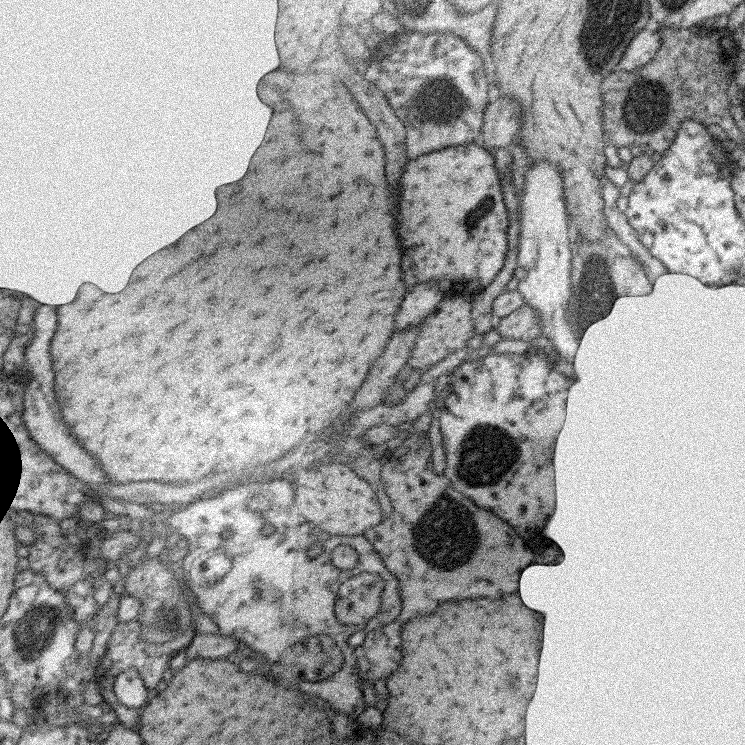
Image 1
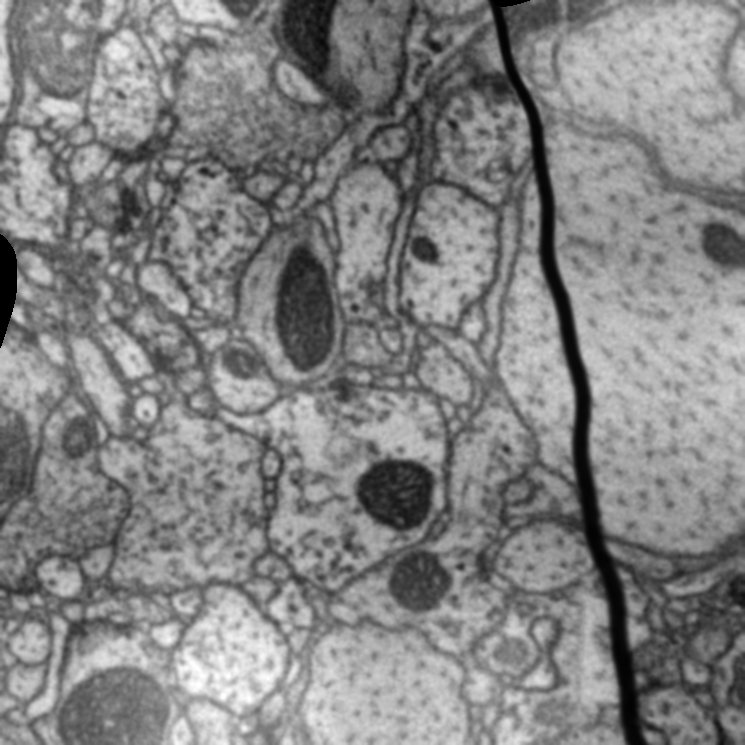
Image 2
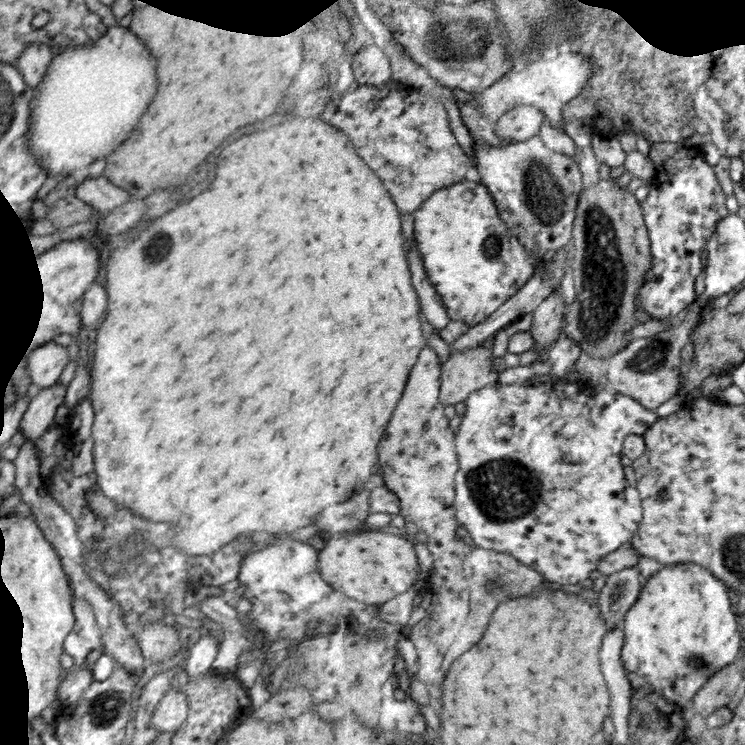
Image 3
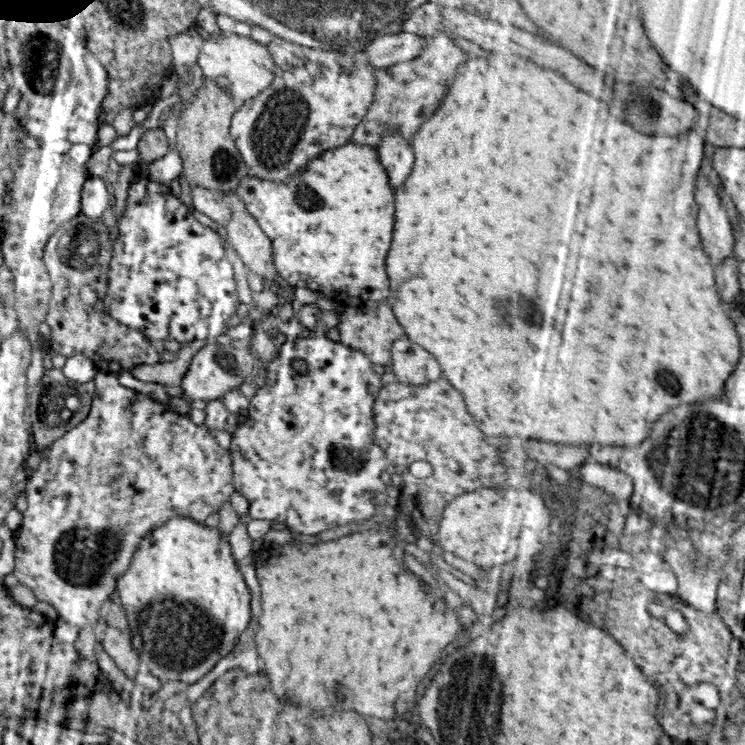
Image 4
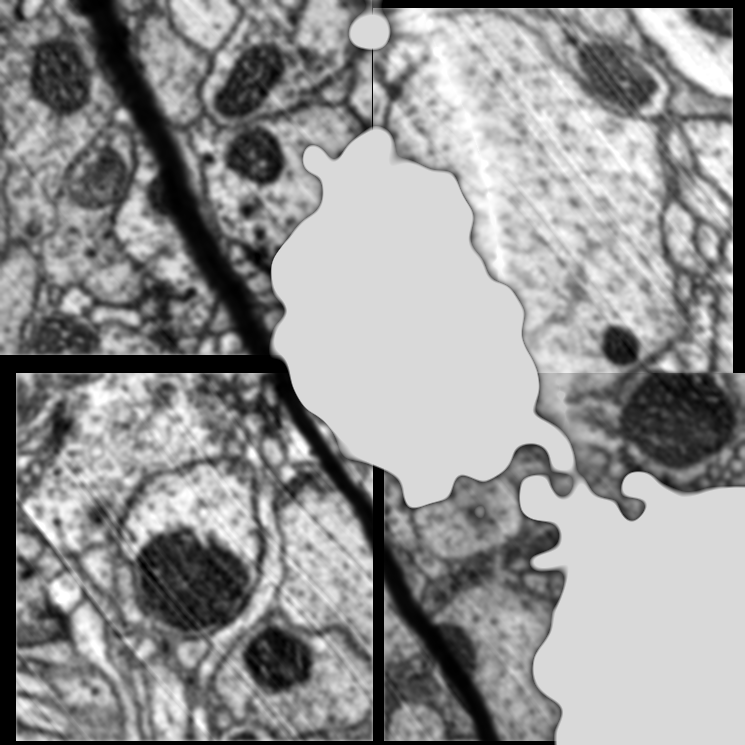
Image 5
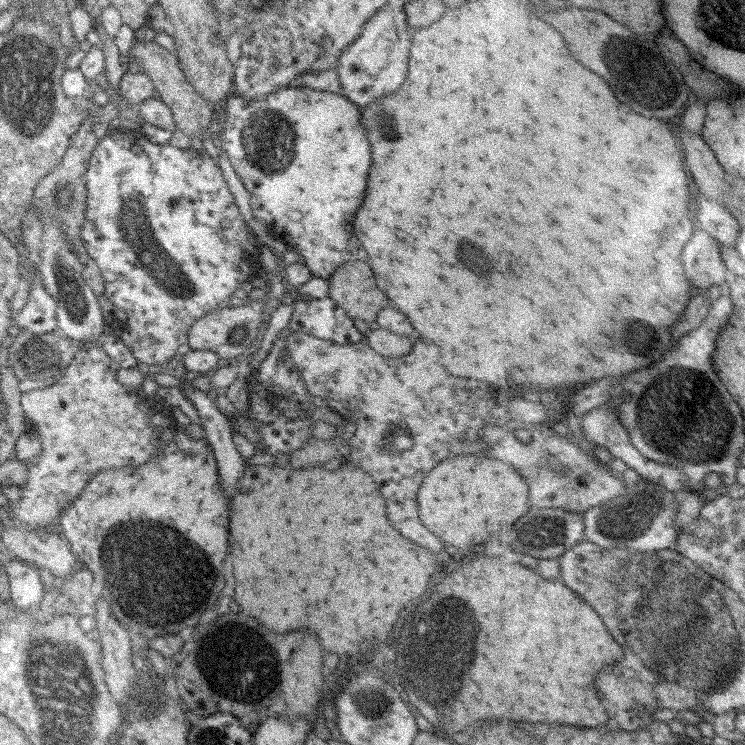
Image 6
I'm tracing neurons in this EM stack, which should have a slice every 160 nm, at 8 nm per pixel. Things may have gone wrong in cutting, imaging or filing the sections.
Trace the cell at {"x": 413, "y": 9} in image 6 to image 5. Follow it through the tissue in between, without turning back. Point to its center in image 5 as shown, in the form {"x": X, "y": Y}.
{"x": 396, "y": 56}

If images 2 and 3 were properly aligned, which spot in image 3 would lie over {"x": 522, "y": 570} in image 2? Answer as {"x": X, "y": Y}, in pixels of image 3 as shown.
{"x": 394, "y": 576}

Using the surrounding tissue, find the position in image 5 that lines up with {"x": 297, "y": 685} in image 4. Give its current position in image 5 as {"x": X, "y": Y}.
{"x": 318, "y": 638}

